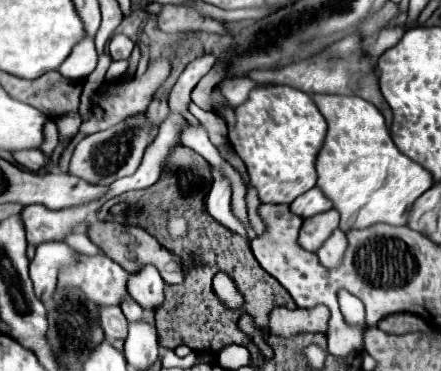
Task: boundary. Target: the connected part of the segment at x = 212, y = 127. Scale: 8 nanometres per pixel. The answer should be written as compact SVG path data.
M192 101L189 102L187 110L189 110L199 122L203 122L203 126L207 128L209 138L211 138L211 142L213 142L215 146L221 146L221 144L229 146L229 140L227 140L227 124L225 124L225 120L223 120L219 114L205 112L205 110L201 110L199 106L195 106Z

